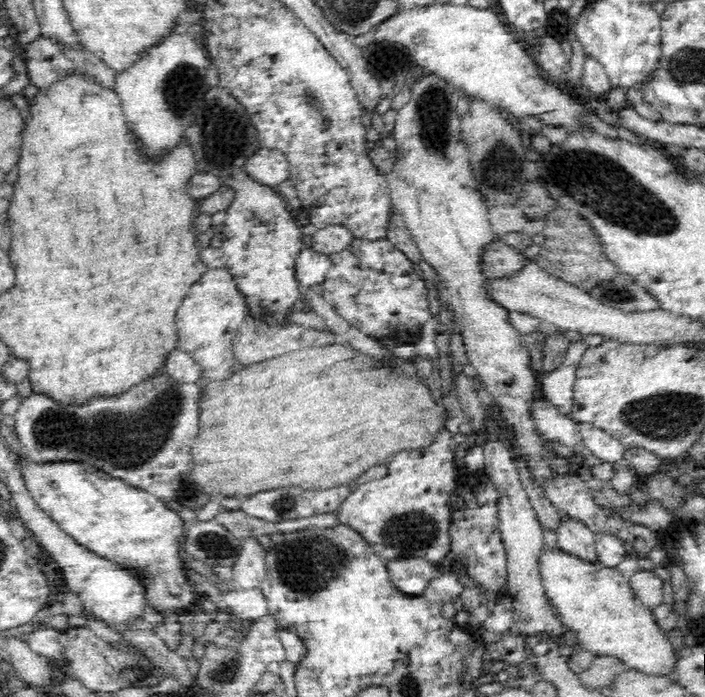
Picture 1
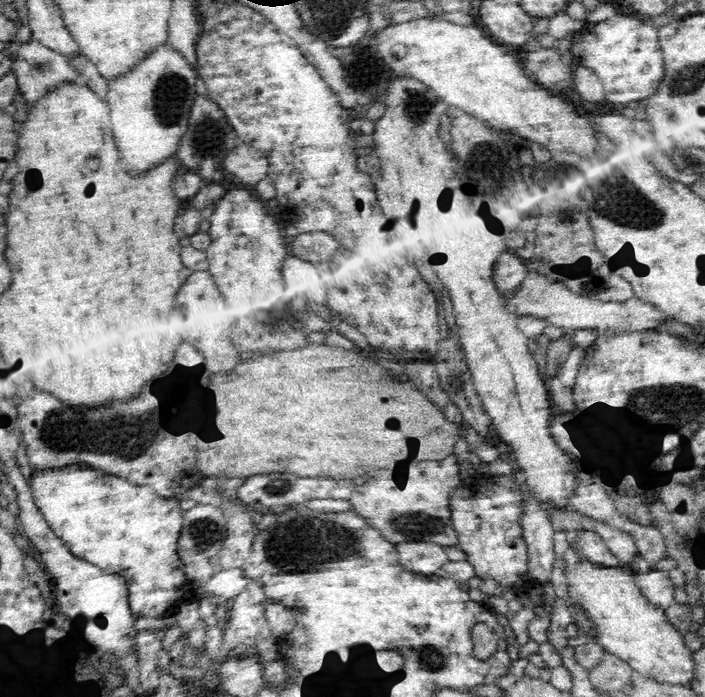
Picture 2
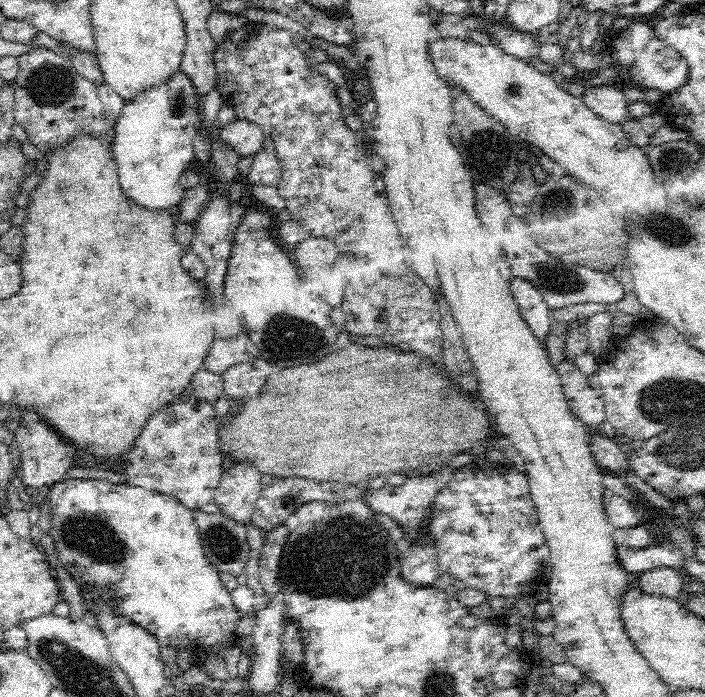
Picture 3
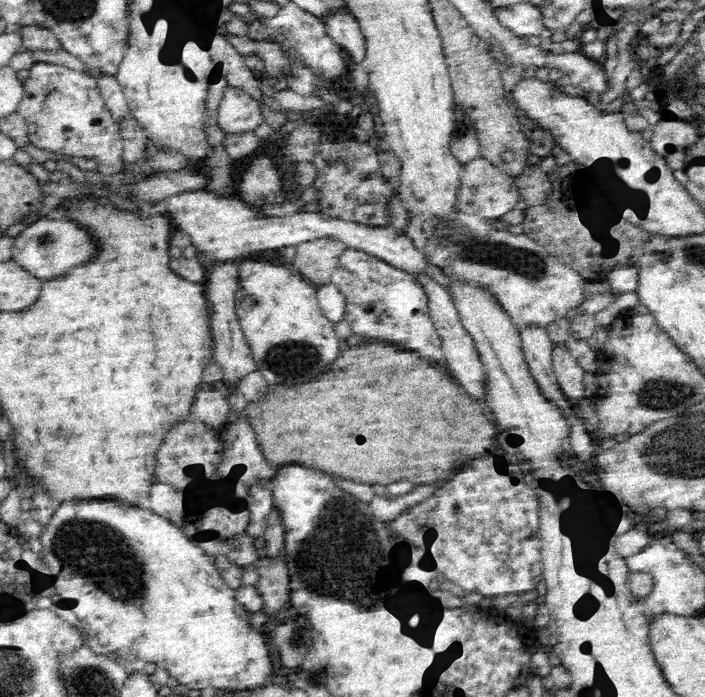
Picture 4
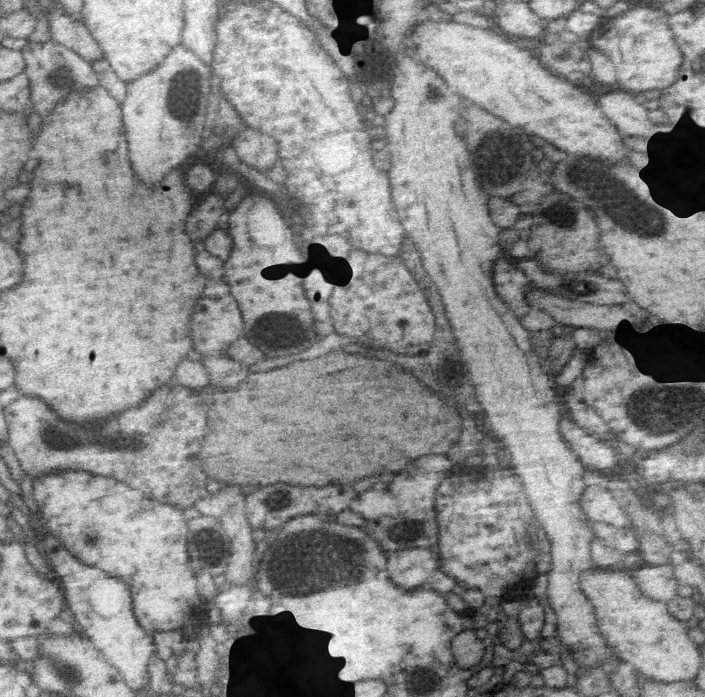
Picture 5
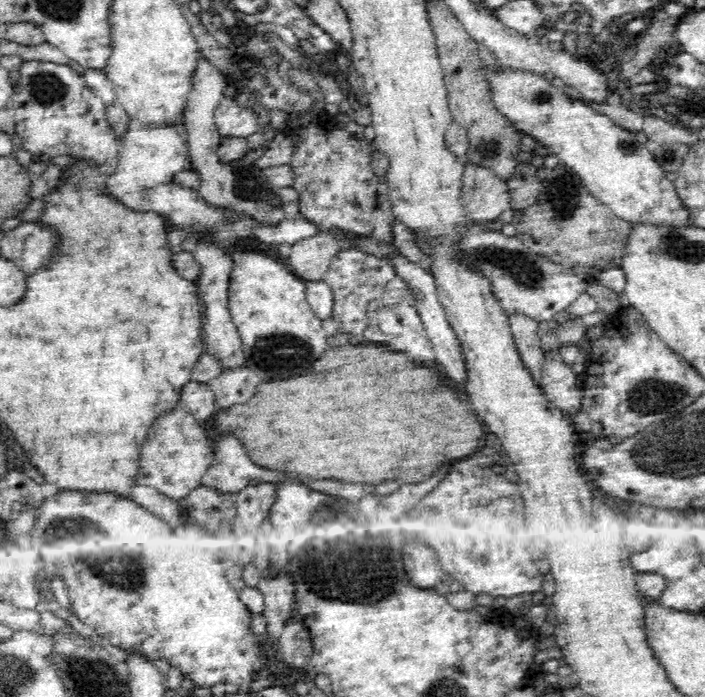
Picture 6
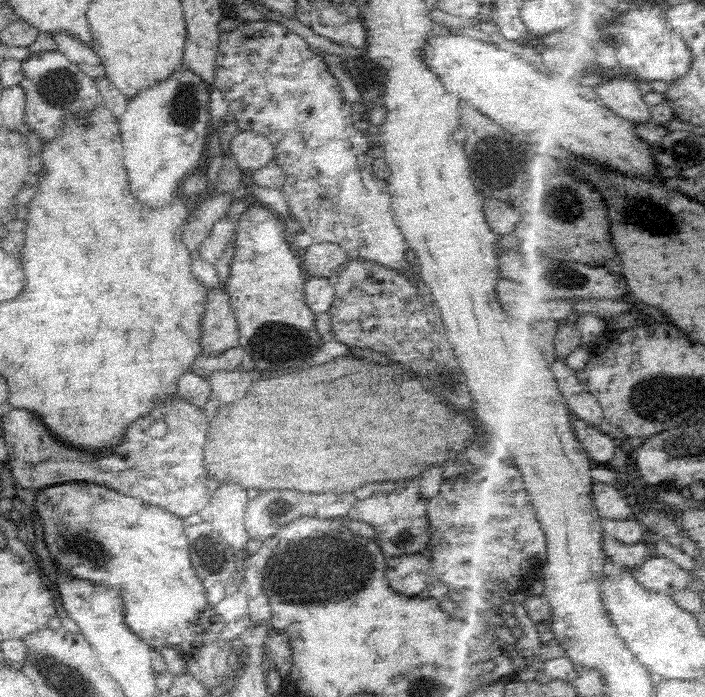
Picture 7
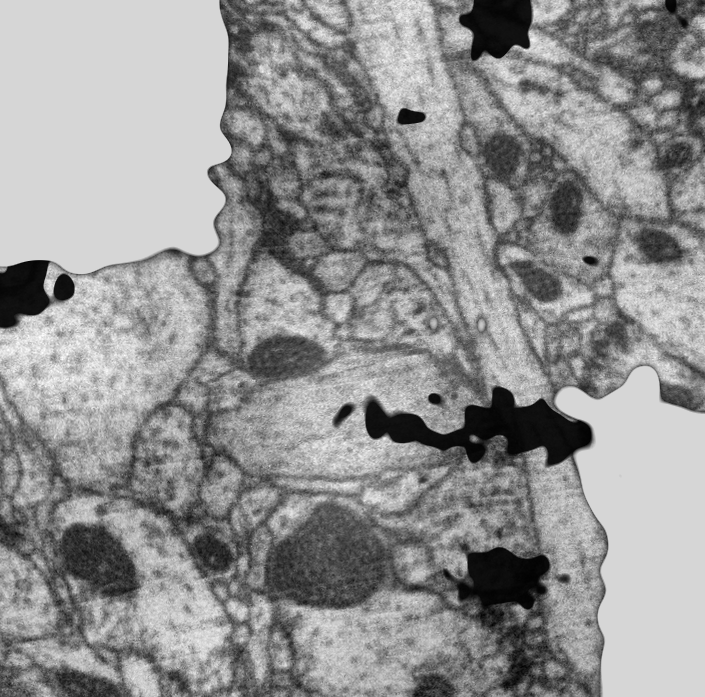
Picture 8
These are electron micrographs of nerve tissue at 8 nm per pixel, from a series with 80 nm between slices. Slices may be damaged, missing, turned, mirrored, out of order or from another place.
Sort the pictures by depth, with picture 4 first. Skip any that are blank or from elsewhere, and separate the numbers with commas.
4, 6, 8, 3, 7, 5, 2, 1

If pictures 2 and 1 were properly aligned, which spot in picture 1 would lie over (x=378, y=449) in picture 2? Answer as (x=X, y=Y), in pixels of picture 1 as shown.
(x=374, y=442)

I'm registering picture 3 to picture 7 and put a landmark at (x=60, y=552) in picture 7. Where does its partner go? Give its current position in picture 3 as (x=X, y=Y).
(x=70, y=542)

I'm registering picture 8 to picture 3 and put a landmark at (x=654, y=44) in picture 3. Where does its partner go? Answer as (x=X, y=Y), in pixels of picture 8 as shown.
(x=677, y=33)

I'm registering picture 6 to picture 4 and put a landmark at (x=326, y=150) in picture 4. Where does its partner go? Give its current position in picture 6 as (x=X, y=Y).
(x=318, y=150)

